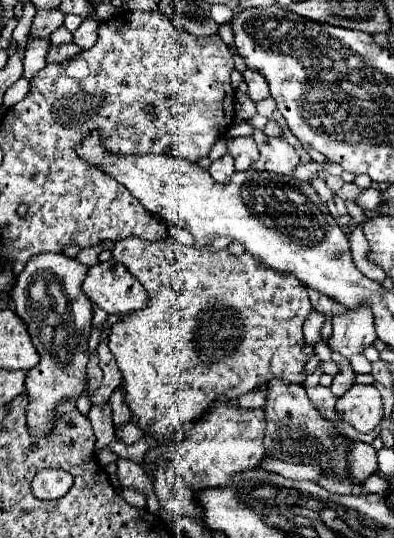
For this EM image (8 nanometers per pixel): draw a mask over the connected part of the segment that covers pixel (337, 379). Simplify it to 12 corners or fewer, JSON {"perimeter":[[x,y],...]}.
{"perimeter":[[332,352],[340,366],[330,386],[334,396],[342,396],[354,386],[356,372],[344,356]]}

